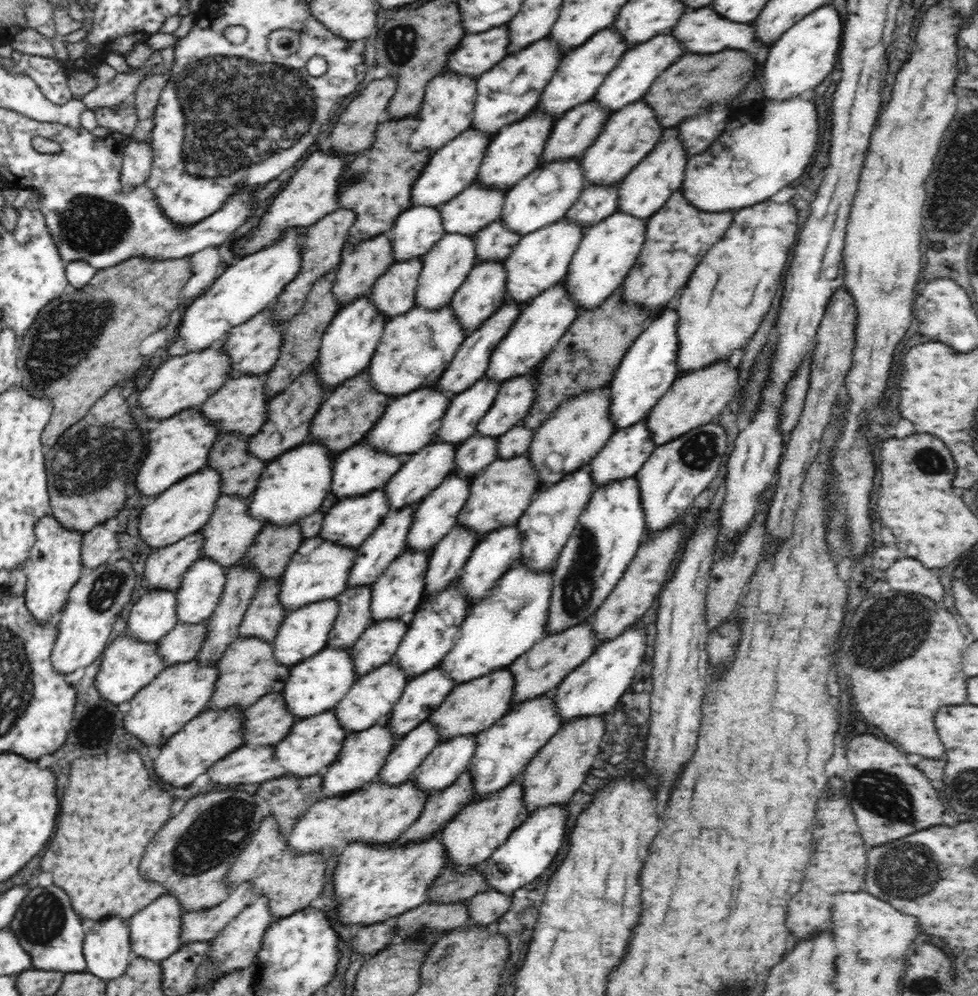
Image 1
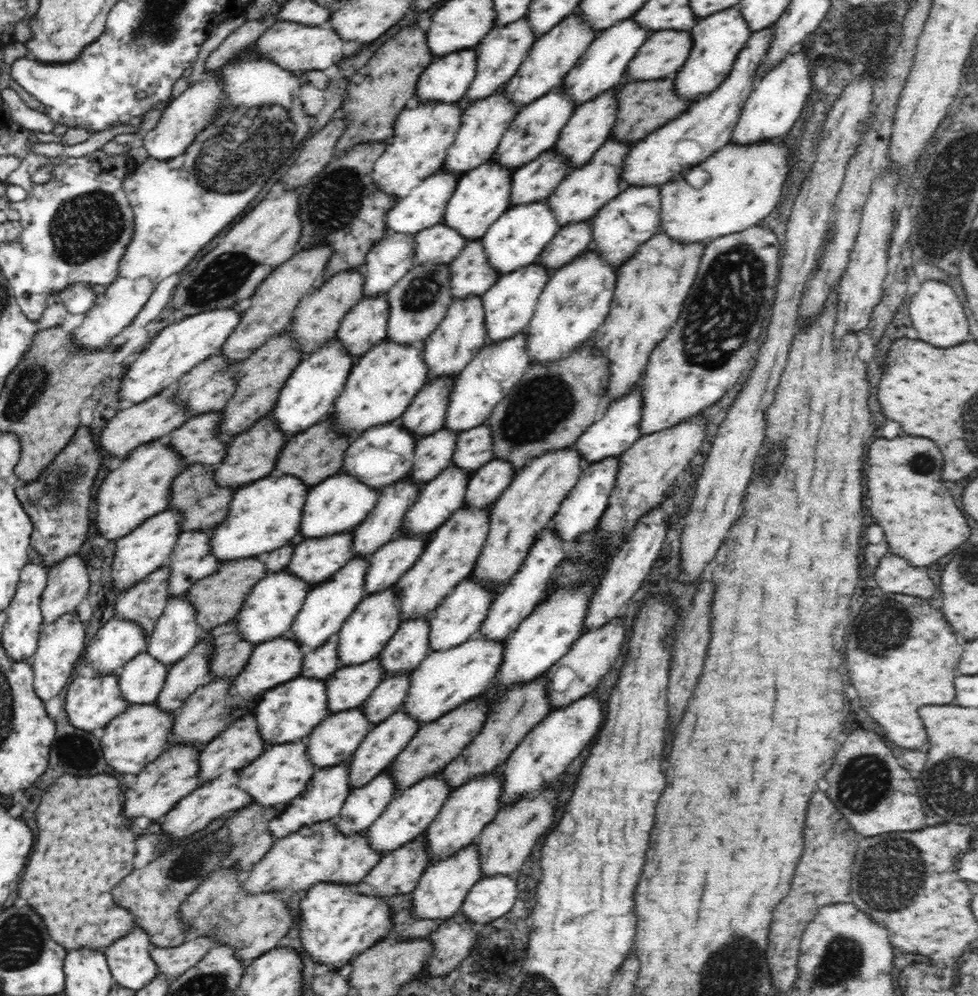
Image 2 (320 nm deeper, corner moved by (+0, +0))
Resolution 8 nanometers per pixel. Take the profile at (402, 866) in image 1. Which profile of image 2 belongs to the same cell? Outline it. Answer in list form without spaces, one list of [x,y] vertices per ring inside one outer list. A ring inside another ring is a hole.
[[[318,882],[302,894],[300,900],[299,939],[304,952],[317,964],[326,964],[330,968],[348,969],[354,957],[362,954],[378,941],[387,938],[391,932],[391,912],[384,896],[364,896],[353,890],[354,884],[334,884]]]

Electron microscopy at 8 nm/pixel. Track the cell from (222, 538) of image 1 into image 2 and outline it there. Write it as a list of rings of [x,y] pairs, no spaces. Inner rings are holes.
[[[214,527],[184,530],[179,534],[176,546],[166,560],[166,565],[170,567],[169,597],[184,595],[192,584],[217,572],[221,562],[211,553],[213,530]]]

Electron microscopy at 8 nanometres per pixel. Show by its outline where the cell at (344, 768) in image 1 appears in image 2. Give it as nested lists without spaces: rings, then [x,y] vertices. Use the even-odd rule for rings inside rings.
[[[348,761],[338,764],[338,766],[324,766],[324,768],[316,769],[302,794],[282,807],[281,813],[269,822],[271,835],[276,839],[281,839],[304,826],[312,826],[316,822],[324,822],[324,820],[335,820],[351,792]]]

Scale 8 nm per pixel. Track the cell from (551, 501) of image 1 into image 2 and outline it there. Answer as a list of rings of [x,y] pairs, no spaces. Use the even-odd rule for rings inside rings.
[[[551,521],[548,528],[544,528],[536,542],[532,544],[528,556],[522,562],[522,569],[502,586],[502,590],[496,595],[484,622],[480,625],[478,635],[490,641],[504,642],[509,635],[515,632],[520,623],[528,617],[544,600],[548,582],[552,578],[554,567],[562,562],[569,551],[568,545],[555,533],[554,523]]]

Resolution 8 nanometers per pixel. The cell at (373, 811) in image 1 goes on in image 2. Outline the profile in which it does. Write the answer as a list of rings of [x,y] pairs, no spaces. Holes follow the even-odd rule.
[[[324,820],[276,839],[264,858],[247,872],[241,887],[246,894],[283,891],[286,888],[303,894],[318,882],[357,885],[368,876],[382,856],[370,847],[365,832],[344,836],[336,828],[335,820]]]

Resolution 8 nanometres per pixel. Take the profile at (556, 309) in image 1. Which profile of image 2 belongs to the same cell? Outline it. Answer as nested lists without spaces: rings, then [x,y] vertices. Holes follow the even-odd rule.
[[[522,332],[506,340],[487,342],[480,349],[462,373],[455,378],[444,419],[445,428],[460,433],[476,428],[490,418],[493,408],[519,384],[528,366],[532,364],[525,349],[526,345],[527,335]]]

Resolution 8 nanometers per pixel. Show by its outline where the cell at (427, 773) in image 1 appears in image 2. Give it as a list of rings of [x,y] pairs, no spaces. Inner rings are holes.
[[[436,772],[406,788],[390,801],[384,812],[366,829],[365,835],[370,847],[382,855],[388,855],[394,850],[402,849],[406,842],[418,838],[436,818],[451,790],[445,783],[442,772]]]

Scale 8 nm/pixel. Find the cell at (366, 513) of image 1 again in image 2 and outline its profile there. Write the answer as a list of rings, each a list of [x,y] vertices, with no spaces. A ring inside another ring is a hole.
[[[353,530],[306,538],[296,546],[284,570],[314,588],[327,581],[353,557]]]

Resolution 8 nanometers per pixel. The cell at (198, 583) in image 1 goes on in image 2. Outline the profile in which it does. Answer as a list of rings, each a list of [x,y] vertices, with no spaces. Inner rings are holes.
[[[184,595],[168,598],[166,609],[148,638],[146,652],[166,666],[182,660],[203,635],[195,615]]]

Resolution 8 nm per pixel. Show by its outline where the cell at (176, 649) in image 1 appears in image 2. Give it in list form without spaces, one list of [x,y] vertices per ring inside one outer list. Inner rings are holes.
[[[146,651],[123,664],[118,671],[118,684],[128,705],[154,703],[164,686],[169,668]]]

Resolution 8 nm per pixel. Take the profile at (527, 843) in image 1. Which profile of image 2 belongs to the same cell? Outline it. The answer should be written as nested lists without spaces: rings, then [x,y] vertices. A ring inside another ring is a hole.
[[[496,874],[480,879],[462,902],[461,913],[479,927],[504,916],[512,910],[518,896],[516,876]]]

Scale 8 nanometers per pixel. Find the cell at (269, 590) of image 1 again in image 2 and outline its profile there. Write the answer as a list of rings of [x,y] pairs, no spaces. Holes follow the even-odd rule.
[[[237,619],[213,628],[208,639],[212,643],[209,674],[216,678],[233,678],[246,666],[255,646],[242,641]]]

